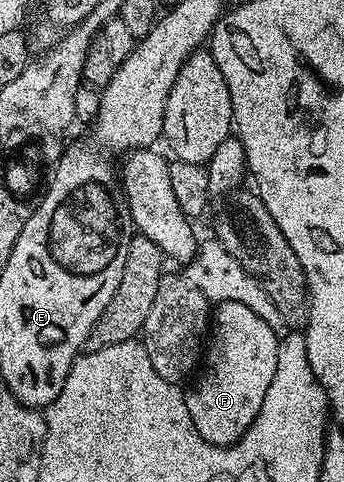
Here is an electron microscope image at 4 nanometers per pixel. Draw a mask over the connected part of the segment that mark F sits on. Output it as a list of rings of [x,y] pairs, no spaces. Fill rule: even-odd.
[[[225,301],[224,303],[214,304],[213,310],[209,315],[209,338],[205,343],[205,362],[198,372],[198,375],[200,374],[199,380],[191,388],[186,388],[185,391],[187,404],[189,405],[189,417],[193,417],[193,425],[197,429],[197,433],[201,433],[201,437],[205,437],[207,443],[212,443],[218,447],[229,447],[231,444],[239,442],[239,438],[249,429],[249,425],[253,425],[257,413],[261,413],[261,405],[265,401],[265,393],[269,393],[269,384],[273,381],[273,373],[277,373],[280,342],[280,336],[275,335],[273,329],[269,329],[269,325],[265,325],[265,321],[261,317],[257,317],[257,313],[253,313],[253,309],[249,309],[249,305],[241,305],[241,301]]]

